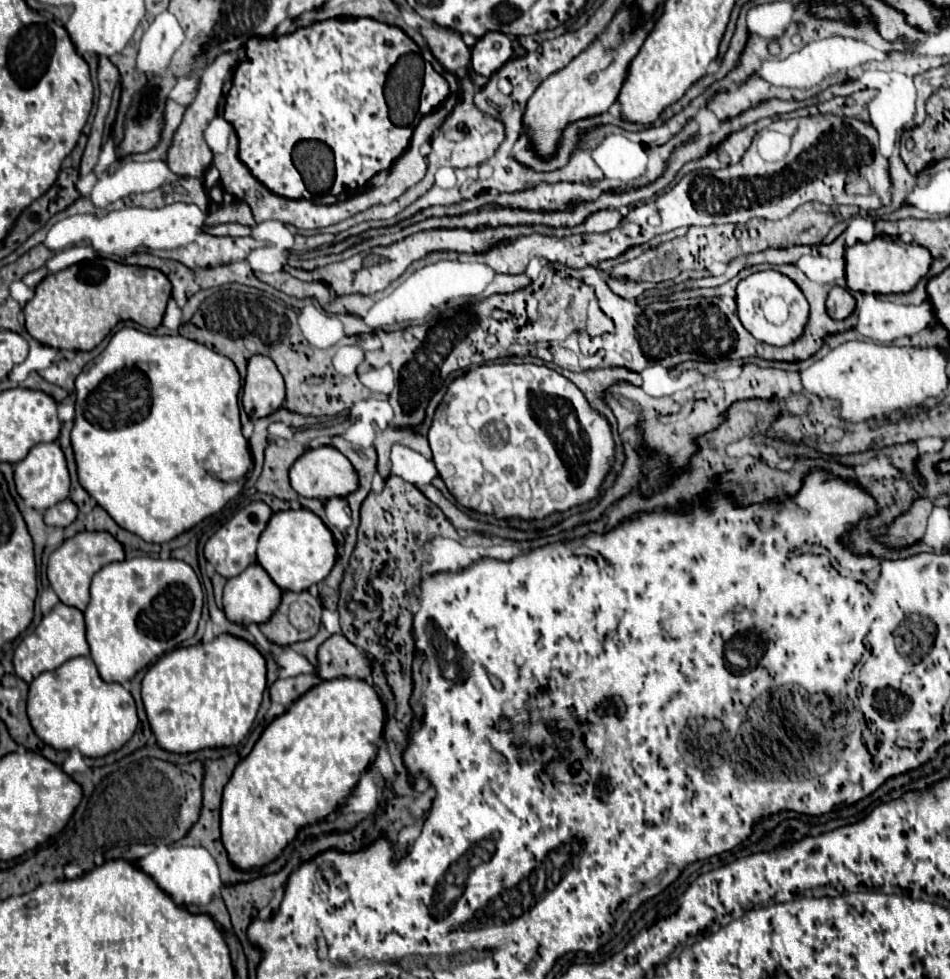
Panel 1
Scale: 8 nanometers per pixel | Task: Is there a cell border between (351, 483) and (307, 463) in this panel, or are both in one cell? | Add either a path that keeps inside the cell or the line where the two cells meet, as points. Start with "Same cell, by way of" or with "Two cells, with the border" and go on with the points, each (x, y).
Same cell, by way of (329, 475)

